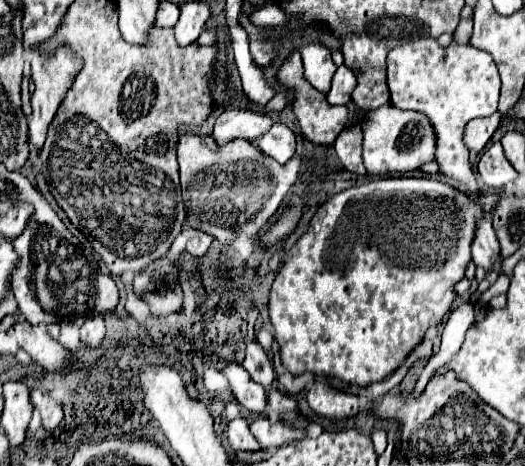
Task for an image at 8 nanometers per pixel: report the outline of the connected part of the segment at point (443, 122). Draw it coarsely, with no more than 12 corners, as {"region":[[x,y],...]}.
{"region":[[469,44],[389,52],[391,104],[429,116],[439,170],[479,192],[463,128],[497,112],[499,72]]}

